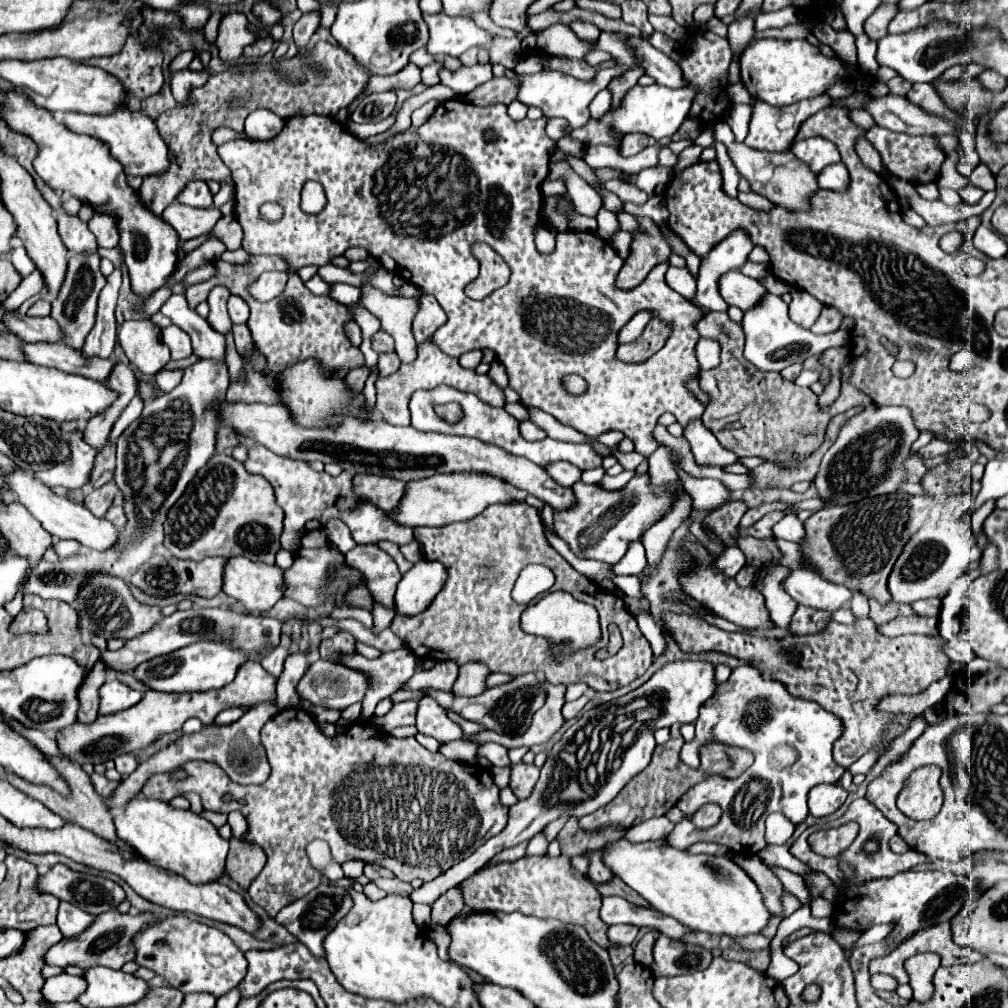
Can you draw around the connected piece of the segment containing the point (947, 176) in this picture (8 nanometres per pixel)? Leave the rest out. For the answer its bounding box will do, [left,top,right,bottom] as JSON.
[939,152,969,190]

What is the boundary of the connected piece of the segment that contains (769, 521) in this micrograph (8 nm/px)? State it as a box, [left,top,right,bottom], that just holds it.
[739,512,783,538]

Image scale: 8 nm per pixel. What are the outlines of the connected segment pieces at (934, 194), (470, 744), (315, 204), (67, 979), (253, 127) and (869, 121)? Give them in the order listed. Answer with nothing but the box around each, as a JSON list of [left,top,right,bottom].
[[915,184,939,200],[441,740,481,764],[301,182,325,214],[41,974,85,1002],[245,110,285,140],[851,110,877,128]]

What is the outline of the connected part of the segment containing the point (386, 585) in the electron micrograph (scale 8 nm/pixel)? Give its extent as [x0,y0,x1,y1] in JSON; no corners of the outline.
[345,546,401,608]

